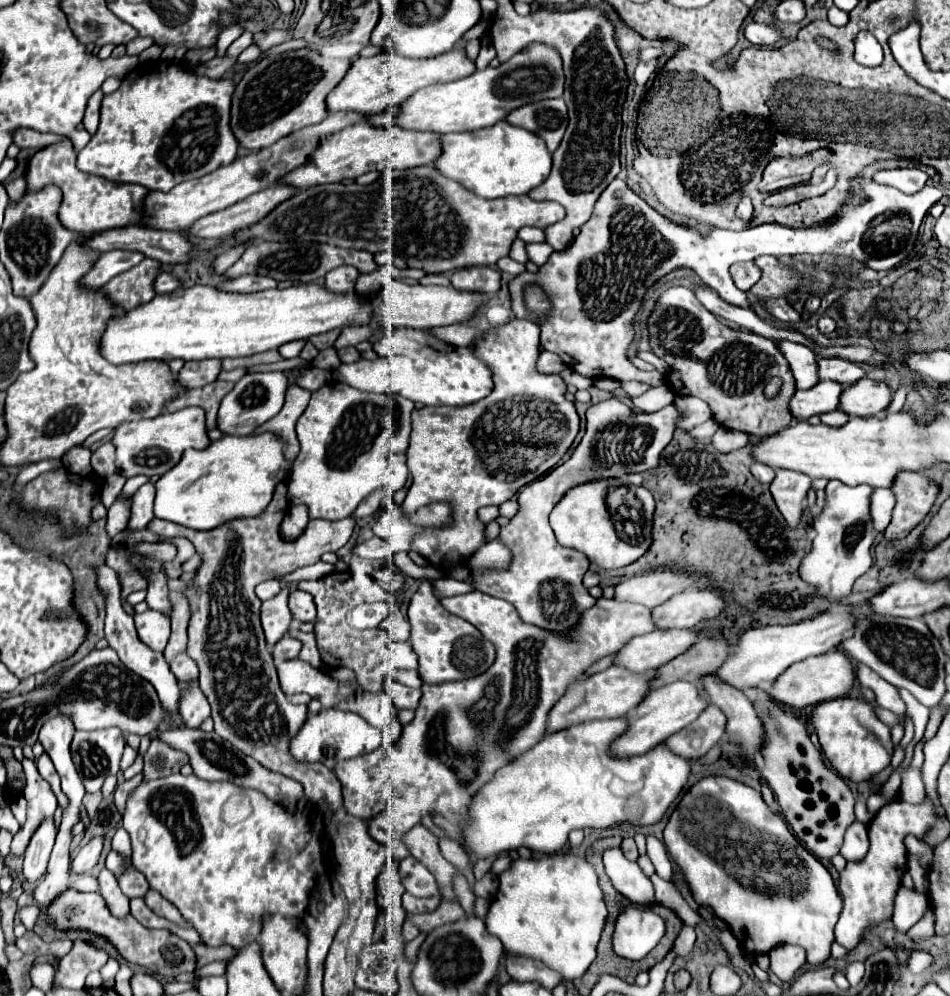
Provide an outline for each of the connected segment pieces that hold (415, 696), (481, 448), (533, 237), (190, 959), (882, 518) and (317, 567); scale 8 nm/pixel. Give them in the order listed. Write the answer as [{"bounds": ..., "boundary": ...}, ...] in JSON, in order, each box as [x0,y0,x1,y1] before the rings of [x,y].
[{"bounds":[387,681,421,709],"boundary":[[[393,681],[393,687],[387,693],[393,697],[397,709],[417,709],[417,703],[421,699],[421,689],[411,689],[397,681]]]},{"bounds":[403,319,579,573],"boundary":[[[513,319],[507,325],[491,329],[489,335],[475,341],[473,347],[475,355],[479,355],[479,359],[483,359],[493,371],[493,393],[475,405],[421,407],[411,415],[412,431],[407,449],[407,465],[413,485],[403,501],[403,509],[415,511],[437,501],[451,503],[455,511],[453,525],[447,529],[425,529],[413,541],[413,549],[441,573],[449,573],[465,557],[471,557],[481,545],[485,545],[485,523],[479,521],[477,509],[485,505],[501,505],[509,501],[521,487],[543,477],[559,463],[579,433],[579,415],[575,411],[575,403],[565,397],[567,385],[563,377],[543,375],[535,367],[539,359],[539,325],[535,327],[531,321]]]},{"bounds":[519,227,545,243],"boundary":[[[523,227],[519,231],[519,239],[525,243],[543,243],[545,241],[545,231],[537,227]]]},{"bounds":[43,889,195,977],"boundary":[[[75,889],[63,891],[63,895],[59,895],[55,901],[51,901],[51,905],[43,909],[43,923],[47,923],[47,927],[61,929],[61,931],[77,929],[103,937],[107,943],[111,943],[117,949],[117,953],[129,965],[137,963],[141,971],[149,971],[159,977],[175,977],[179,973],[193,973],[195,969],[195,953],[187,941],[163,929],[161,931],[145,929],[131,915],[125,915],[123,919],[113,917],[105,899],[99,893],[81,893]]]},{"bounds":[871,489,895,531],"boundary":[[[875,489],[871,499],[871,515],[875,523],[875,531],[885,531],[891,521],[891,511],[895,507],[895,495],[891,489]]]},{"bounds":[277,561,334,584],"boundary":[[[318,561],[317,563],[300,568],[295,572],[282,576],[277,580],[281,584],[285,584],[288,582],[296,582],[299,583],[303,580],[310,580],[310,579],[320,579],[330,573],[333,572],[334,565],[329,563],[323,563],[322,561]]]}]

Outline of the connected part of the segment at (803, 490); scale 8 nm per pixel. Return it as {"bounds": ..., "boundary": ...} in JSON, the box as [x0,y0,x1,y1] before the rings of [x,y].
{"bounds":[771,469,811,527],"boundary":[[[775,469],[771,495],[791,527],[795,527],[801,521],[803,503],[809,489],[811,489],[811,477],[789,469]]]}

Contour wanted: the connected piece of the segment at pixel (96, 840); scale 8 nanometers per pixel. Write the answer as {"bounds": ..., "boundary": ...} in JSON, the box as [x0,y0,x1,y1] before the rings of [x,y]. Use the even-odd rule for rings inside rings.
{"bounds":[73,837,105,873],"boundary":[[[93,837],[81,851],[79,851],[79,855],[73,859],[73,869],[75,869],[75,873],[87,873],[87,871],[91,871],[95,865],[97,865],[97,861],[99,861],[99,857],[101,857],[101,849],[103,849],[103,839],[105,837]]]}

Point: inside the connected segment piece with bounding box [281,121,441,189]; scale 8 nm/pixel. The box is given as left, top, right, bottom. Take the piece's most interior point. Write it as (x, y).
(361, 148)

